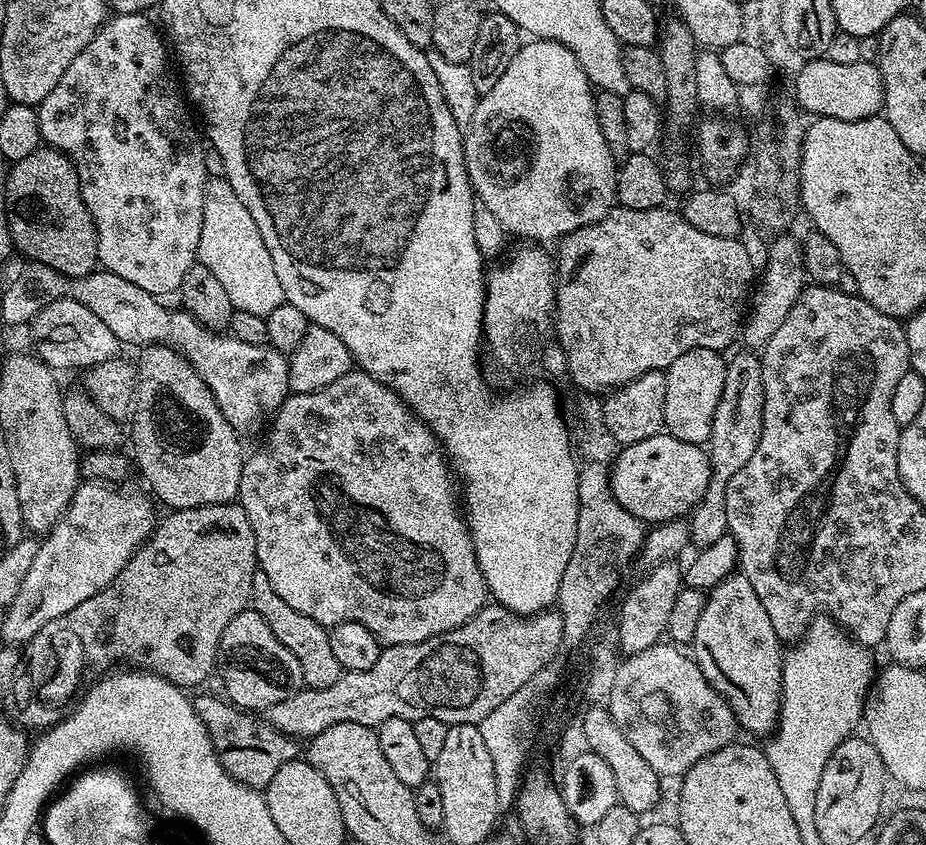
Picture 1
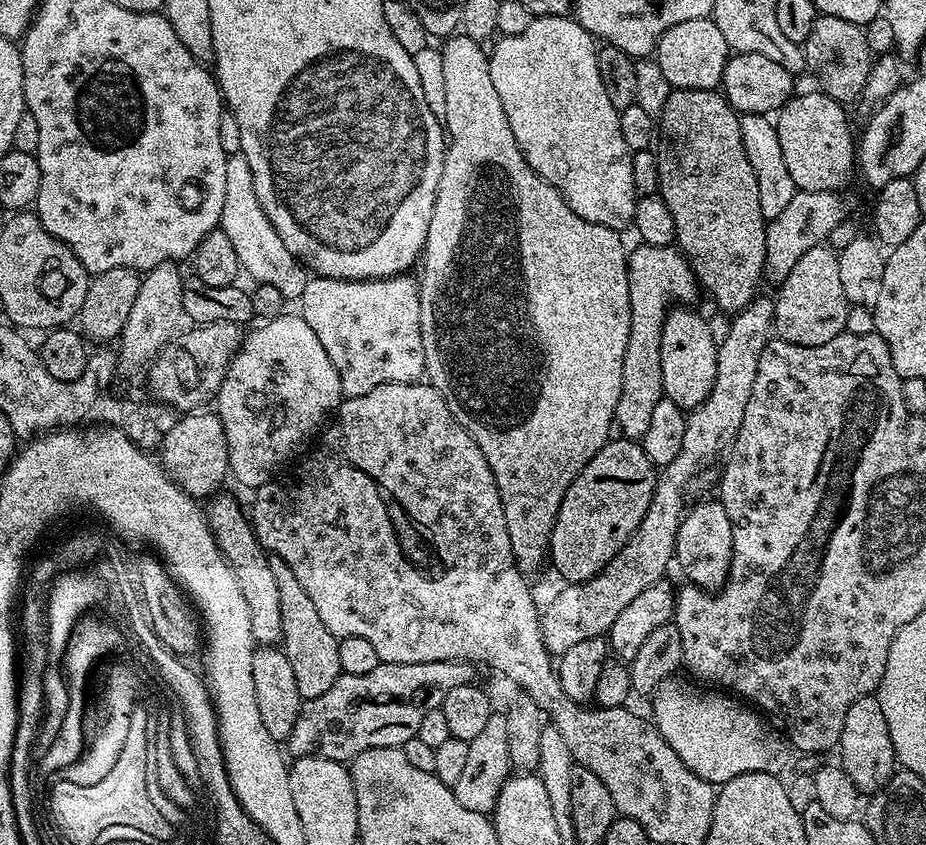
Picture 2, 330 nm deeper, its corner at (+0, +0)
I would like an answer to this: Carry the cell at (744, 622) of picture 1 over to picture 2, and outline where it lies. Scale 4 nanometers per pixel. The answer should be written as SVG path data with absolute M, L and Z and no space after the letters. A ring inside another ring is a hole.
M719 499L704 500L687 509L676 535L675 563L684 571L684 580L705 590L719 590L728 580L732 565L732 523Z

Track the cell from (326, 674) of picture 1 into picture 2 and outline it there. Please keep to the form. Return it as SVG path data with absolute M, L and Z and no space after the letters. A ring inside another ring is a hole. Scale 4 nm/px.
M269 555L270 570L278 585L278 603L282 609L282 638L280 644L290 658L290 666L294 669L294 682L298 686L301 701L318 698L318 694L326 694L330 686L342 674L338 662L339 639L326 630L314 601L306 594L306 589L298 583L294 570L282 562L280 556Z

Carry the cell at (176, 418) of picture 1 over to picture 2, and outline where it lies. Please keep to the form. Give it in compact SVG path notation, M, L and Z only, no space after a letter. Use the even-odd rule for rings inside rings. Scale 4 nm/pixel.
M213 495L206 504L206 515L216 536L216 545L234 570L234 578L238 578L242 598L246 598L253 641L260 646L279 645L282 638L282 609L278 603L278 585L270 570L269 553L265 552L257 540L249 513L240 509L240 504L234 497L224 495Z

